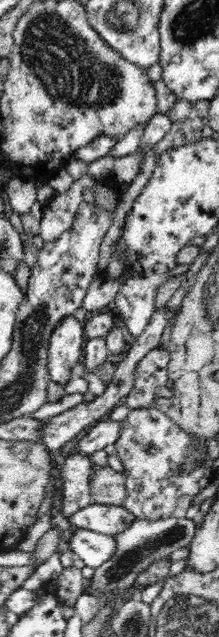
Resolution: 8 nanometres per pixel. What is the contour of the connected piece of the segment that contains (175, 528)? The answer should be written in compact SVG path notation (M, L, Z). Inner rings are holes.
M186 516L165 517L160 520L136 519L127 529L114 537L117 542L117 551L115 551L113 559L109 559L107 563L103 563L101 567L95 569L92 583L101 591L115 591L115 589L129 587L152 562L158 561L162 557L168 557L181 547L189 547L197 531L196 524L197 519Z

